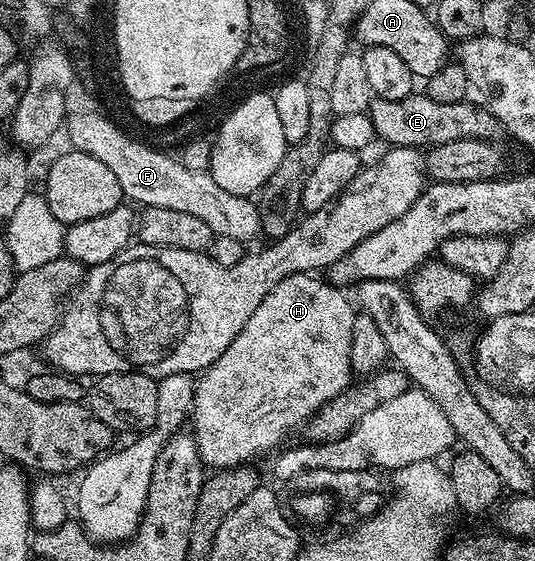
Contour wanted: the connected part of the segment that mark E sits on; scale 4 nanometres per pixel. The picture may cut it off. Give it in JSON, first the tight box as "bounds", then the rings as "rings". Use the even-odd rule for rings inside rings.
{"bounds":[366,93,498,149],"rings":[[[413,93],[402,97],[402,101],[386,101],[385,99],[373,98],[372,103],[368,106],[366,114],[370,117],[370,121],[374,125],[376,130],[376,139],[382,141],[385,139],[385,144],[391,145],[393,147],[415,147],[417,149],[427,149],[429,147],[434,147],[438,143],[445,143],[446,141],[458,141],[459,139],[492,139],[495,136],[495,131],[498,131],[498,124],[496,119],[489,113],[487,107],[483,105],[477,105],[475,107],[472,101],[465,101],[462,103],[455,103],[454,105],[442,105],[442,101],[434,101],[426,93]]]}

